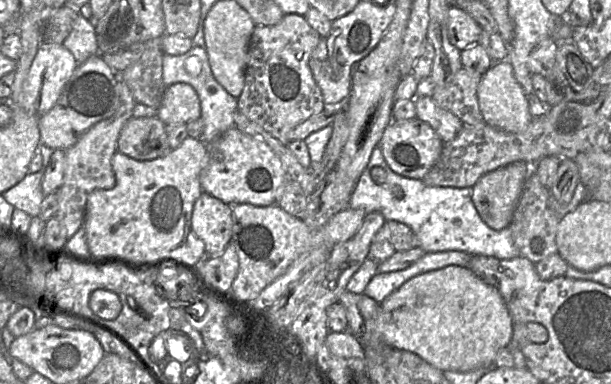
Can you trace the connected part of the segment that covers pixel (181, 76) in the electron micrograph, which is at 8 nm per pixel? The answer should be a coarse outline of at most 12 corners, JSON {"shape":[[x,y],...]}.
{"shape":[[204,48],[163,55],[165,87],[196,91],[211,144],[234,126],[237,98],[214,78]]}

